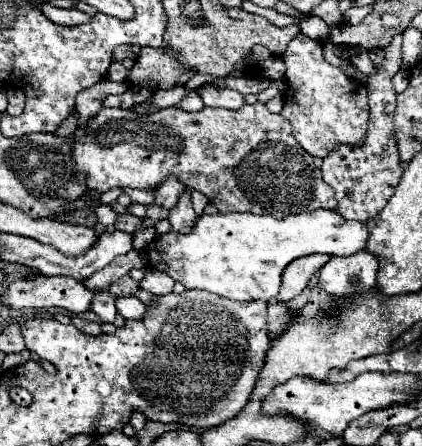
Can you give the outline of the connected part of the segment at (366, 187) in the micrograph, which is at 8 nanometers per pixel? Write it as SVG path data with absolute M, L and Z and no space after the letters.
M396 33L390 45L384 49L386 59L382 63L382 71L376 73L366 83L370 89L370 133L366 135L366 145L358 149L342 145L334 149L334 153L330 153L320 167L324 181L336 193L336 201L338 201L336 211L346 219L356 219L356 221L374 219L380 213L380 209L386 205L386 201L392 197L394 187L398 185L400 175L404 171L398 157L398 149L394 145L392 115L394 115L396 91L390 83L390 77L396 71L400 71L400 45L402 45L402 33Z

